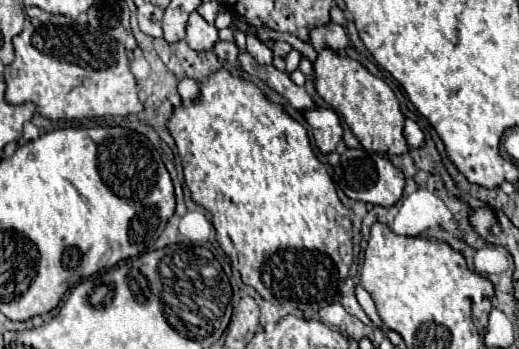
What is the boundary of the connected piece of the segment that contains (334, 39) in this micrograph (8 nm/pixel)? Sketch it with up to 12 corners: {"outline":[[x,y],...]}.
{"outline":[[328,22],[310,30],[318,52],[330,48],[340,54],[348,46],[342,26]]}

